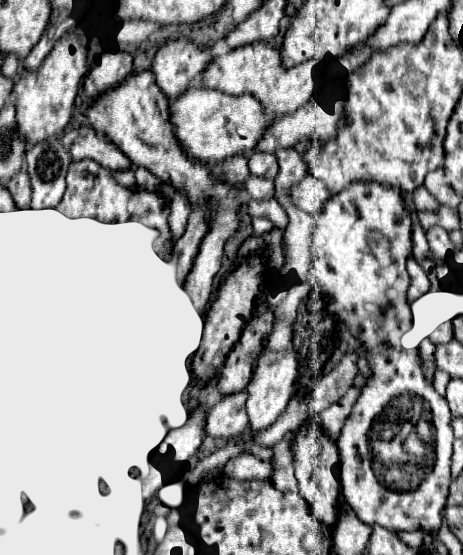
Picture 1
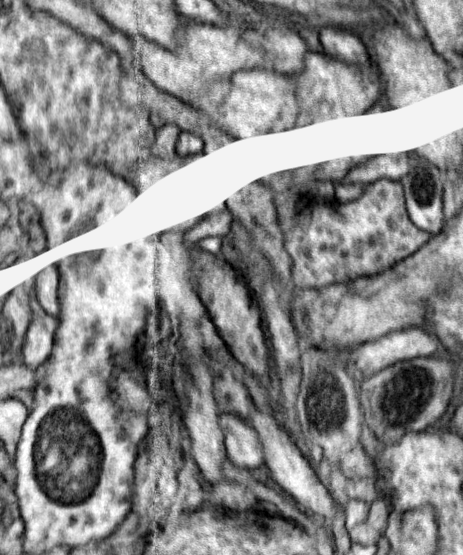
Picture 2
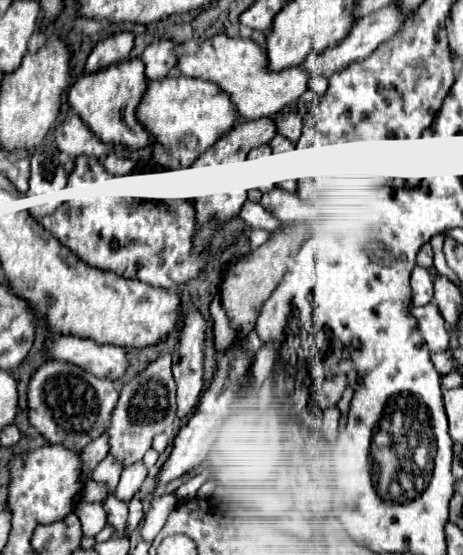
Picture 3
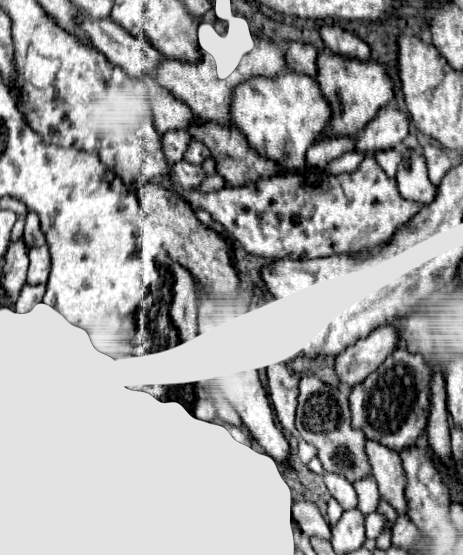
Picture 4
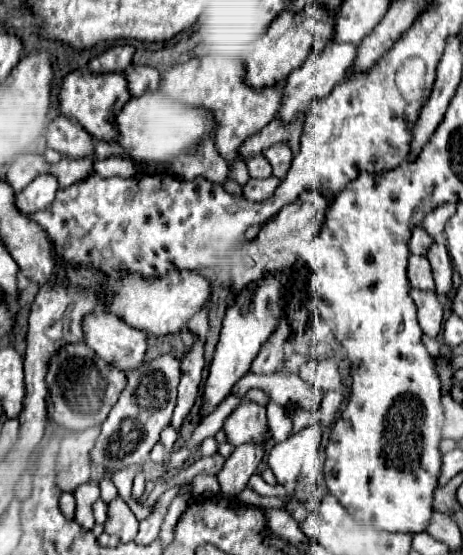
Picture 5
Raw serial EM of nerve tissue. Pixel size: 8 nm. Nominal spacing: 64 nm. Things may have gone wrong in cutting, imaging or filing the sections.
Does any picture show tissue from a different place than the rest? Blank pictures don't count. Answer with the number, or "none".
none

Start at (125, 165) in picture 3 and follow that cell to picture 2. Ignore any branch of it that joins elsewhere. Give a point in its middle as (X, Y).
(346, 191)

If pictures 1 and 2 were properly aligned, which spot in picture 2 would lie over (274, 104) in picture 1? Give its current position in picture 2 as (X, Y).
(178, 82)

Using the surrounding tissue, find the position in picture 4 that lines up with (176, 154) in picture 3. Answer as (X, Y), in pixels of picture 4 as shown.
(282, 160)

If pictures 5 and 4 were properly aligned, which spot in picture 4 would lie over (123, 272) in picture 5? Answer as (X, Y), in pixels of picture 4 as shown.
(335, 261)

